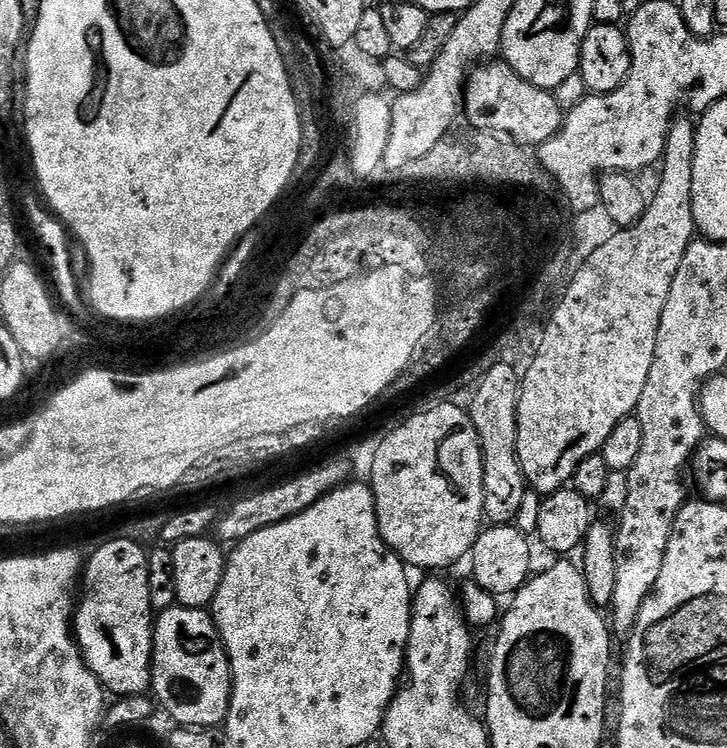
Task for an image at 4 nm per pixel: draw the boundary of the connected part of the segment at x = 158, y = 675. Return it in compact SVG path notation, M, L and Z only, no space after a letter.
M177 606L155 617L150 692L155 703L177 720L177 725L203 730L223 725L230 710L232 671L220 632L205 609Z

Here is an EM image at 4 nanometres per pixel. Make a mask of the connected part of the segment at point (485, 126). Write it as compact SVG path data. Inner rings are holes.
M484 62L472 68L467 74L467 83L463 87L463 115L468 115L468 124L474 128L481 128L484 132L494 132L505 138L511 138L521 146L539 146L544 144L560 130L564 122L565 113L558 106L555 95L549 89L539 88L526 78L522 78L509 64Z

